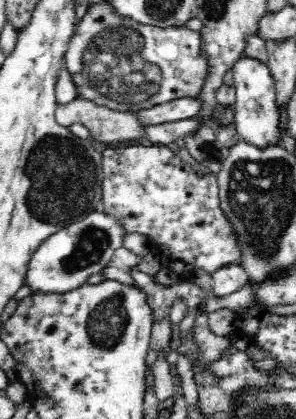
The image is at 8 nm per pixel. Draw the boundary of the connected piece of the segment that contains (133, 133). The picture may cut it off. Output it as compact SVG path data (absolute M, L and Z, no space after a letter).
M75 98L68 101L68 103L58 103L56 105L55 119L63 127L70 127L70 125L76 125L76 123L84 125L90 131L91 139L100 147L114 142L146 138L149 127L149 123L145 123L131 108L128 108L125 112L115 111L83 98Z

